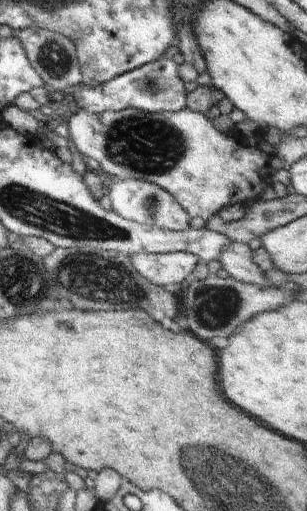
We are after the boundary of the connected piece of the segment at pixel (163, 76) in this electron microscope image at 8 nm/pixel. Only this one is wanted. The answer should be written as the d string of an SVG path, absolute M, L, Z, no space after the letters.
M161 56L159 59L136 67L131 71L111 79L111 81L89 87L81 83L70 90L75 103L91 113L97 115L107 111L119 111L127 108L137 109L143 113L161 113L165 111L181 111L185 109L186 91L185 82L178 72L178 65L171 59Z

